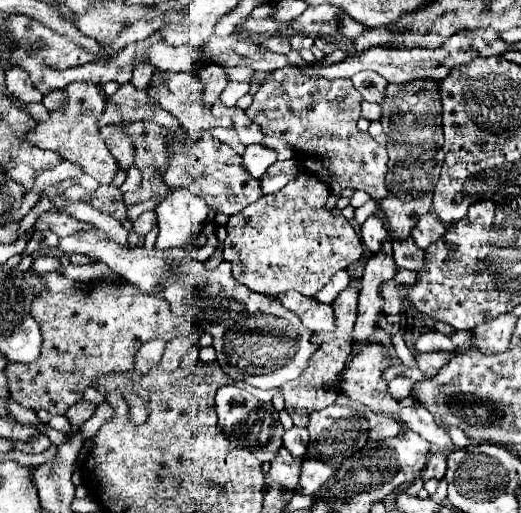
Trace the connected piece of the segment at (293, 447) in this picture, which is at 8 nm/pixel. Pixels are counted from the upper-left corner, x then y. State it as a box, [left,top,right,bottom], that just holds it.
[283,428,309,458]

